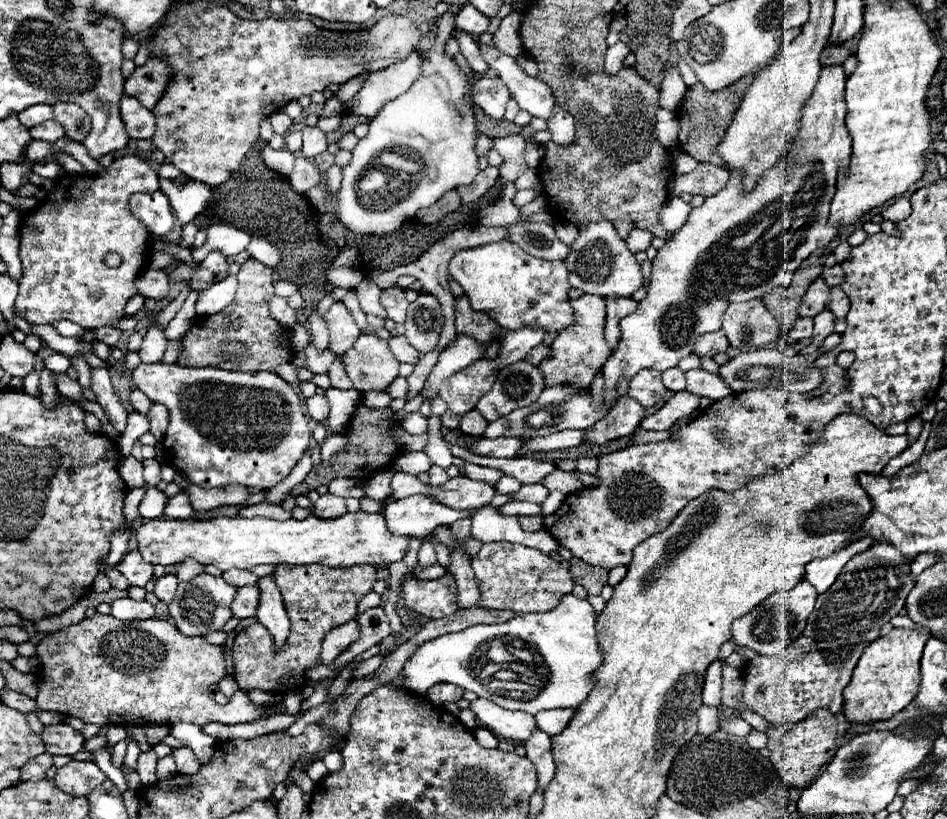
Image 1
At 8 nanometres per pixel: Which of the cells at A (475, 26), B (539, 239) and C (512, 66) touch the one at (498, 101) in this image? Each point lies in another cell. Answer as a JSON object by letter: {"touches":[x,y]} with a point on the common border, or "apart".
{"A":"apart","B":"apart","C":{"touches":[504,85]}}

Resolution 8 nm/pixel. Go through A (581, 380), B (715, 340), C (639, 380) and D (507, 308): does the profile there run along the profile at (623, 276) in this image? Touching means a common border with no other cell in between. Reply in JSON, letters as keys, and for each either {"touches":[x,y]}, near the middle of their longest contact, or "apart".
{"A":{"touches":[596,295]},"B":"apart","C":"apart","D":{"touches":[568,274]}}

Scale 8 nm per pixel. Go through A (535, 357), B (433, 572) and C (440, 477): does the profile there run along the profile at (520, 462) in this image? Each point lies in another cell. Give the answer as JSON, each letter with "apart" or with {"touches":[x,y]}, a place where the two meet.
{"A":"apart","B":"apart","C":"apart"}

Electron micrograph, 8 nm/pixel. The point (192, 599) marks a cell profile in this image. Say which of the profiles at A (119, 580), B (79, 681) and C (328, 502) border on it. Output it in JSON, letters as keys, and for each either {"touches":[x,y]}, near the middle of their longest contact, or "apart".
{"A":"apart","B":{"touches":[184,634]},"C":"apart"}

